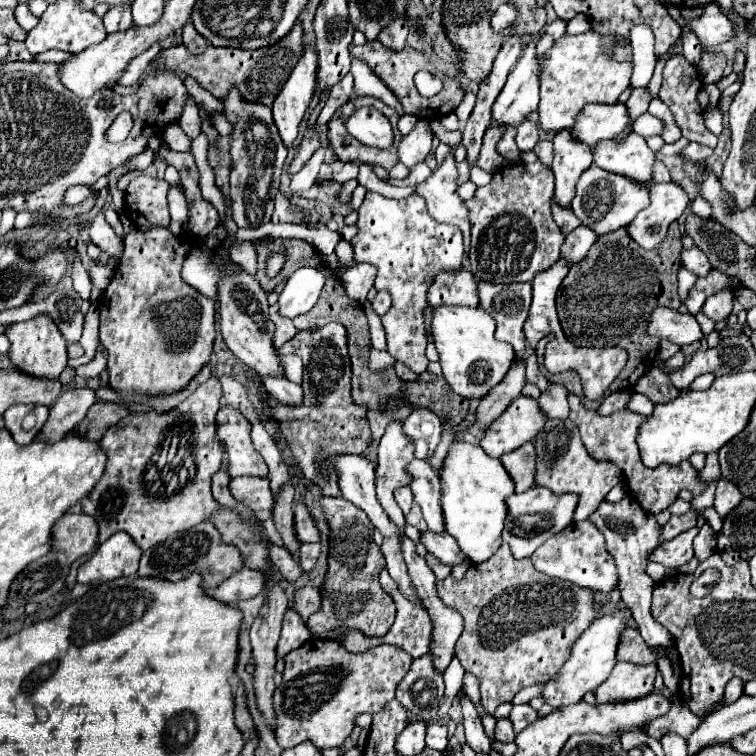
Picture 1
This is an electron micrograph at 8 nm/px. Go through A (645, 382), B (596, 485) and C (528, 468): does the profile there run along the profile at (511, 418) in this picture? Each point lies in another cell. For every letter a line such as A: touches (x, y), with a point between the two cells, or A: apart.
A: apart
B: touches (540, 430)
C: touches (516, 448)

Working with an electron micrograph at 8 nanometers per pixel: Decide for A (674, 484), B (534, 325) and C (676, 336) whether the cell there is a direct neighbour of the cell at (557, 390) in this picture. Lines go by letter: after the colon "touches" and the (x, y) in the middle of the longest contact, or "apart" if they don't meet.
A: touches (568, 405)
B: apart
C: apart

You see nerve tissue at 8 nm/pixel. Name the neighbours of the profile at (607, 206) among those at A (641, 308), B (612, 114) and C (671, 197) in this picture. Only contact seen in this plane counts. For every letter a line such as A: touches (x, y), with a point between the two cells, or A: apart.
A: touches (612, 230)
B: apart
C: touches (642, 208)

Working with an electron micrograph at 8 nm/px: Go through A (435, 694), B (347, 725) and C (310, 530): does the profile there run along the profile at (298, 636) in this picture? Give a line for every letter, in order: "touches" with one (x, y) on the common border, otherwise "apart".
A: apart
B: touches (296, 648)
C: apart

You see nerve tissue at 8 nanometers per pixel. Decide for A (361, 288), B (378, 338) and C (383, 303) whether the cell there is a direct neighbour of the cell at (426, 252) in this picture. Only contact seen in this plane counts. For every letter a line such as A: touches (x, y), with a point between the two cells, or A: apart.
A: touches (374, 267)
B: touches (384, 333)
C: touches (390, 299)

